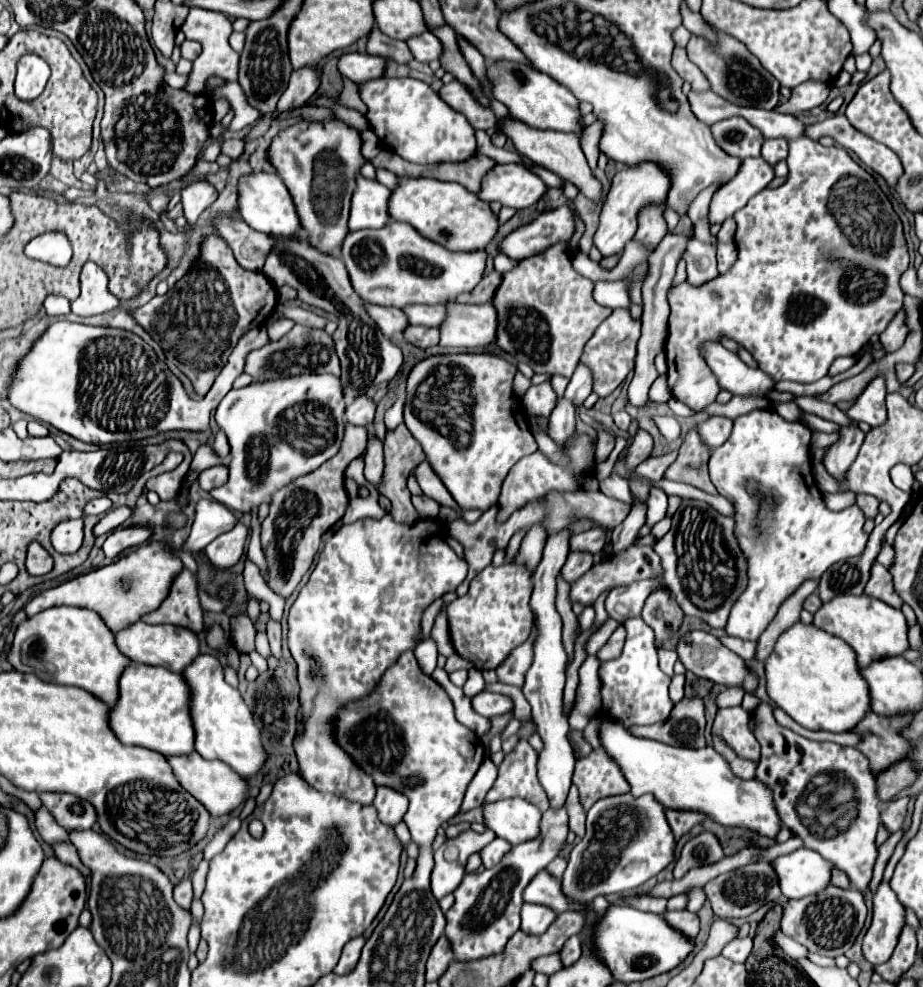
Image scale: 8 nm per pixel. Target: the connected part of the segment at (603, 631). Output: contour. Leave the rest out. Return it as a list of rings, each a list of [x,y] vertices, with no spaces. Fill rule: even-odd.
[[[606,619],[600,627],[596,627],[584,645],[586,655],[598,655],[598,651],[604,647],[604,643],[608,641],[608,637],[614,633],[616,627],[618,627],[618,621],[614,619]]]

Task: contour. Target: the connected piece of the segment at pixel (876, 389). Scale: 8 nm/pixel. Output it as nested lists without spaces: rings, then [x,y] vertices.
[[[876,377],[864,393],[858,397],[858,401],[846,411],[846,415],[854,421],[864,421],[872,427],[882,425],[886,419],[886,381],[884,377]]]

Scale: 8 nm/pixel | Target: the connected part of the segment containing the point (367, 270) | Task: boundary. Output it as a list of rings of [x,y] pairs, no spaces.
[[[390,221],[384,229],[362,229],[348,233],[342,245],[342,259],[346,263],[346,269],[350,273],[352,287],[366,303],[376,303],[384,307],[400,307],[404,305],[436,305],[436,303],[450,303],[456,301],[460,293],[472,291],[484,277],[486,269],[486,251],[472,251],[472,253],[452,253],[444,249],[442,245],[436,245],[434,241],[428,241],[426,237],[420,237],[412,225],[404,225],[400,221]]]

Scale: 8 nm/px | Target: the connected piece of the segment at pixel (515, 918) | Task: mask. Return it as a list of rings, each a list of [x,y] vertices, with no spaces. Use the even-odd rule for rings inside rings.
[[[566,807],[544,811],[540,823],[542,835],[536,841],[526,841],[514,845],[504,859],[492,867],[474,873],[466,873],[462,883],[454,891],[454,905],[446,911],[446,937],[452,945],[456,961],[478,961],[484,957],[492,957],[494,953],[502,953],[506,941],[520,929],[520,909],[522,909],[522,893],[528,887],[528,881],[536,877],[536,873],[544,871],[552,859],[558,857],[562,843],[568,835],[568,815]]]

